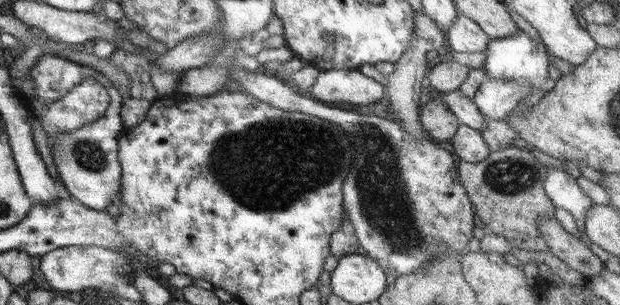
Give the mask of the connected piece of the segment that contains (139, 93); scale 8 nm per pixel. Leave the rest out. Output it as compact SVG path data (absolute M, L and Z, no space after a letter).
M117 48L110 57L116 67L128 73L131 82L128 91L129 97L137 100L149 100L151 103L158 98L150 79L150 66L153 63L144 55L130 54Z

